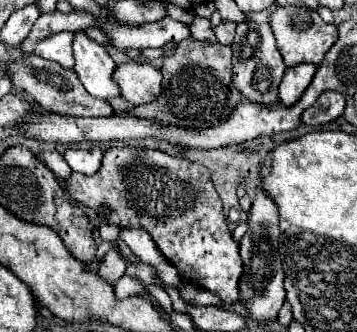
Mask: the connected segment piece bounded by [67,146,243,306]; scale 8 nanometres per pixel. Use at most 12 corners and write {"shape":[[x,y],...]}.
{"shape":[[109,148],[79,206],[145,228],[183,278],[239,300],[239,244],[205,166]]}

